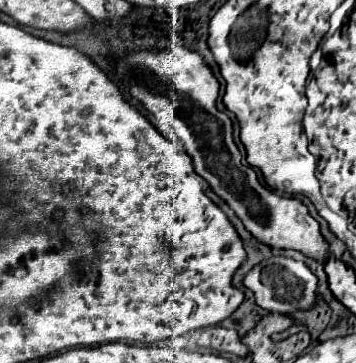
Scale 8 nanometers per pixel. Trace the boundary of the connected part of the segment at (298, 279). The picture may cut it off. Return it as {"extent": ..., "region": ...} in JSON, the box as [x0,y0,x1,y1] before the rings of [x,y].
{"extent":[245,257,319,315],"region":[[[271,257],[267,261],[263,261],[261,265],[257,265],[247,277],[245,277],[245,285],[249,289],[253,289],[255,293],[255,303],[271,313],[283,313],[283,315],[291,315],[297,309],[299,311],[307,311],[315,305],[319,293],[317,293],[317,277],[309,271],[309,267],[301,261],[289,259],[289,257]]]}

